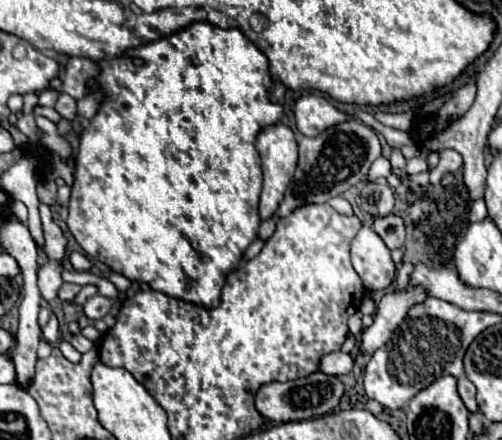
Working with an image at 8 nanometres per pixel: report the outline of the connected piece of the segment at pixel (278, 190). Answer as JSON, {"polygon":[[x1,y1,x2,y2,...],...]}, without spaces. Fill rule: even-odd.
{"polygon":[[277,122,277,124,265,126,259,132,259,136,255,140,255,148,261,154,261,168,263,168,263,192,261,192,261,202,259,202,259,214,261,214,261,220,267,220,277,210,277,206,283,198,283,192,295,172,297,142,295,142,293,130,281,122]]}

